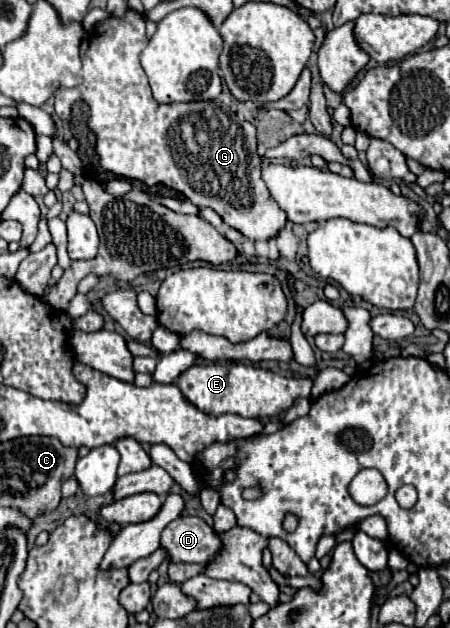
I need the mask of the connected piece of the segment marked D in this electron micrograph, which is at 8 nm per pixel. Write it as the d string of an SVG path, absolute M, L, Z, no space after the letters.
M179 516L161 532L161 548L167 550L169 562L209 566L223 548L215 530L199 516Z

